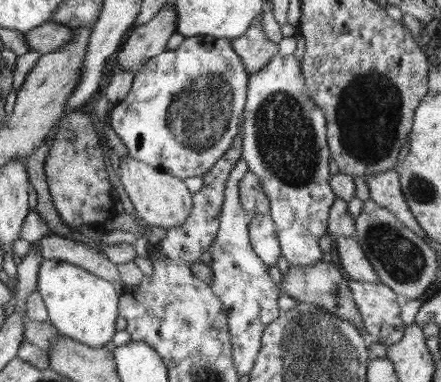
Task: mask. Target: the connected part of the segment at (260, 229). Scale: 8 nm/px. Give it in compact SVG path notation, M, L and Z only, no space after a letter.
M270 215L252 217L248 231L253 251L263 261L263 264L267 269L276 267L282 253L276 228Z

